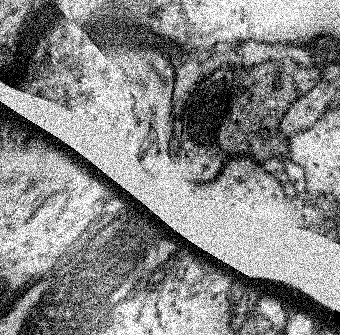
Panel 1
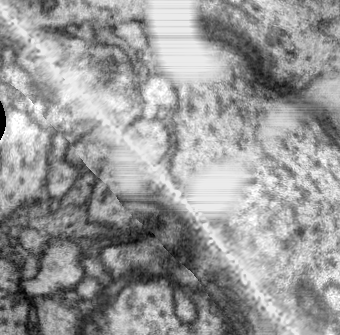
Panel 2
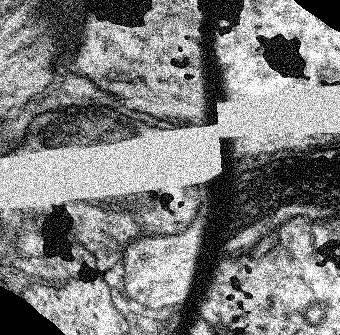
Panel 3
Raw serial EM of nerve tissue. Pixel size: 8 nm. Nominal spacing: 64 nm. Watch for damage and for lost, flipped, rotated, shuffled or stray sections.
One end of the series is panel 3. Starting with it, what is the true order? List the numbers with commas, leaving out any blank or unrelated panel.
3, 1, 2

